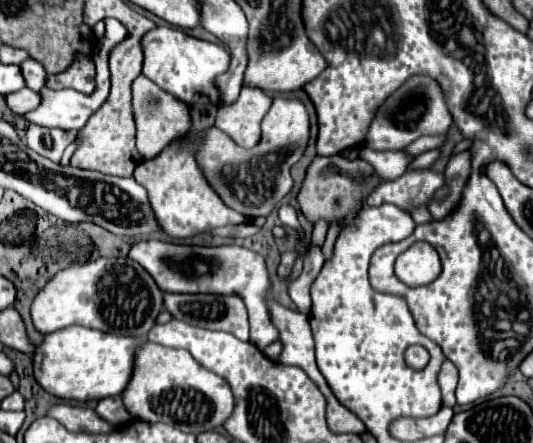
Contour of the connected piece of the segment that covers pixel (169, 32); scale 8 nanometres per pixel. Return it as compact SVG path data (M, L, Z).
M157 26L143 36L143 56L143 74L181 102L189 106L215 106L219 102L219 92L213 86L213 78L223 74L229 66L229 52L221 44L193 38L181 28Z

